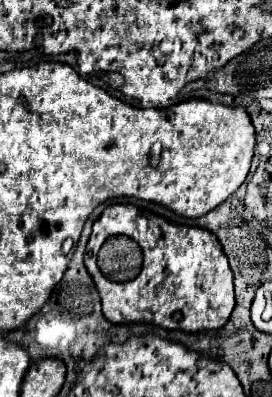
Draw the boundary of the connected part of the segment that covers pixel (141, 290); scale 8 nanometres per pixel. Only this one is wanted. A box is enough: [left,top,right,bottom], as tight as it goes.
[88,204,234,332]

